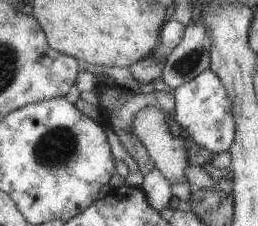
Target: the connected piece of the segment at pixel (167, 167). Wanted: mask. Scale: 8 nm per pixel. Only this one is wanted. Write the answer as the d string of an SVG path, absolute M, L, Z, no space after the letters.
M156 105L136 114L132 125L137 126L139 138L149 150L152 159L149 165L162 173L171 184L187 181L186 168L189 165L188 147L184 136L175 138L170 134L165 109L156 109Z

